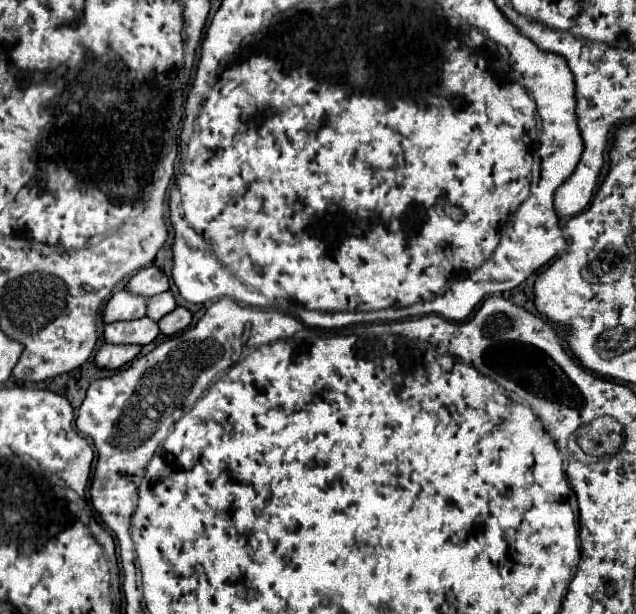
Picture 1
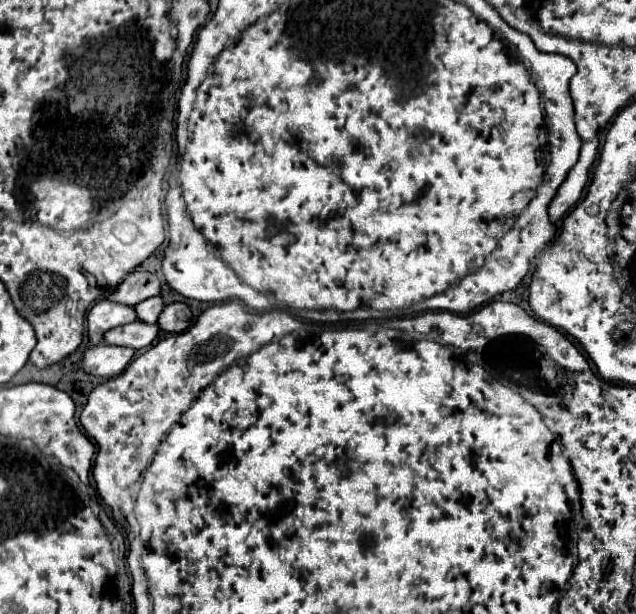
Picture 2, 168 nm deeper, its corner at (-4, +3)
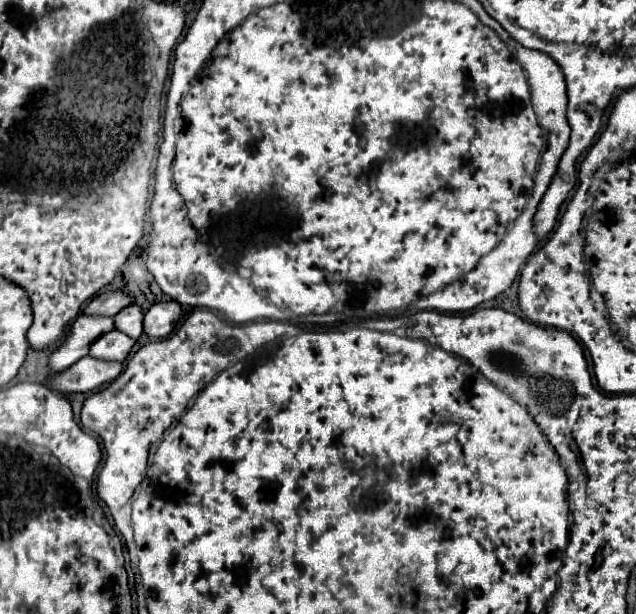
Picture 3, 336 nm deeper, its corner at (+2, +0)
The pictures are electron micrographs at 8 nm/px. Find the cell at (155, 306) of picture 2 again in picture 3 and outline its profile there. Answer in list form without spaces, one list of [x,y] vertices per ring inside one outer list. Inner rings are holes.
[[[127,305],[113,317],[113,321],[115,329],[129,335],[131,339],[139,339],[139,335],[143,333],[143,313],[137,305]]]

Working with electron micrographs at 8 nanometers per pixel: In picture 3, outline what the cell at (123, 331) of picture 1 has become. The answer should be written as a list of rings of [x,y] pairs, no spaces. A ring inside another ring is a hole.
[[[109,331],[101,335],[89,349],[89,355],[103,361],[125,361],[135,341],[131,337],[125,337],[121,331]]]

